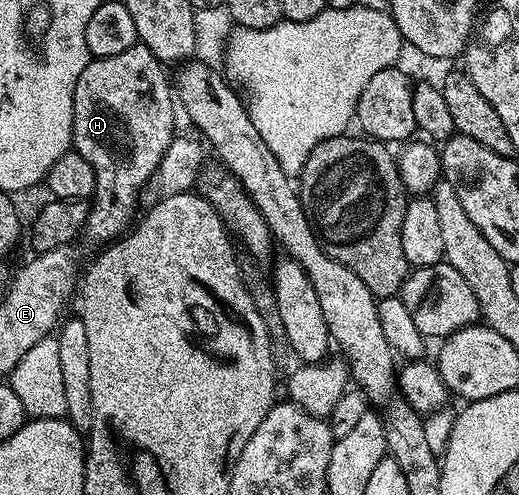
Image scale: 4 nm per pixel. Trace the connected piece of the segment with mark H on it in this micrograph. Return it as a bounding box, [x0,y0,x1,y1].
[72,43,175,243]

